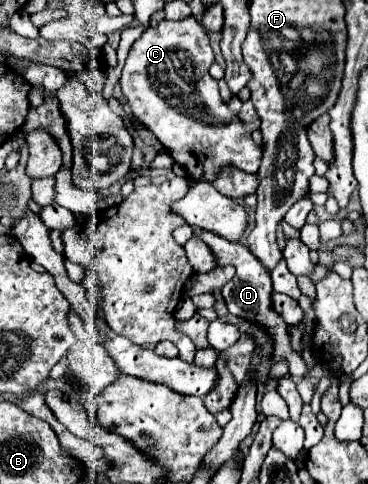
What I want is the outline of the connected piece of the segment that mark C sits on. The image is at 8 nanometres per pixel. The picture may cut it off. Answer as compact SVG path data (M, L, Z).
M188 17L188 19L182 19L182 21L168 21L168 19L164 19L164 21L160 21L156 27L148 27L148 29L142 33L142 37L132 45L132 49L130 49L128 57L126 57L124 71L122 71L122 91L124 91L126 99L128 99L130 109L132 109L132 111L136 113L136 117L156 135L156 139L166 147L166 151L172 155L172 159L174 159L178 165L182 165L184 171L188 173L188 177L194 179L194 181L214 181L216 175L220 173L220 169L224 169L224 167L228 167L228 165L232 165L232 167L236 167L236 169L242 169L244 173L256 173L256 171L260 169L260 161L262 161L262 147L254 143L250 131L244 127L244 123L240 121L238 113L236 113L236 111L230 111L228 105L224 103L224 99L220 97L218 81L212 79L210 73L208 73L208 67L210 67L212 63L214 63L214 53L212 53L208 35L204 33L202 25L200 25L194 17Z

